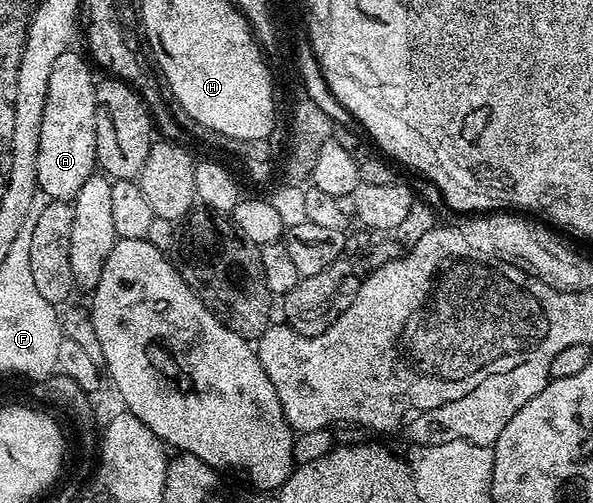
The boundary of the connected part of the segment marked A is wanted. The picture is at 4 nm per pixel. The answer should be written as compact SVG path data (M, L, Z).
M68 49L53 61L53 69L49 73L47 96L41 117L39 130L39 148L35 158L35 181L38 190L47 194L48 200L74 200L75 194L89 181L89 177L97 171L97 133L95 132L95 84L96 76L91 76L91 67L75 52Z

